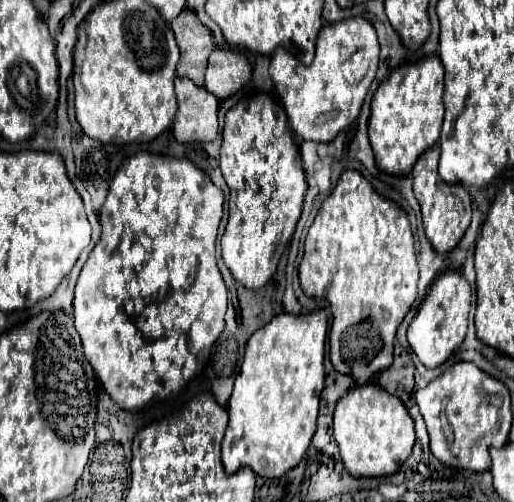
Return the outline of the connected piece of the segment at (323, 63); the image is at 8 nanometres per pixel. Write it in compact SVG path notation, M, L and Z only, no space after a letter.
M347 18L321 28L315 48L315 60L305 66L285 48L271 56L271 80L285 106L293 132L311 142L331 142L361 112L365 94L375 80L379 62L379 44L375 28L363 18Z

